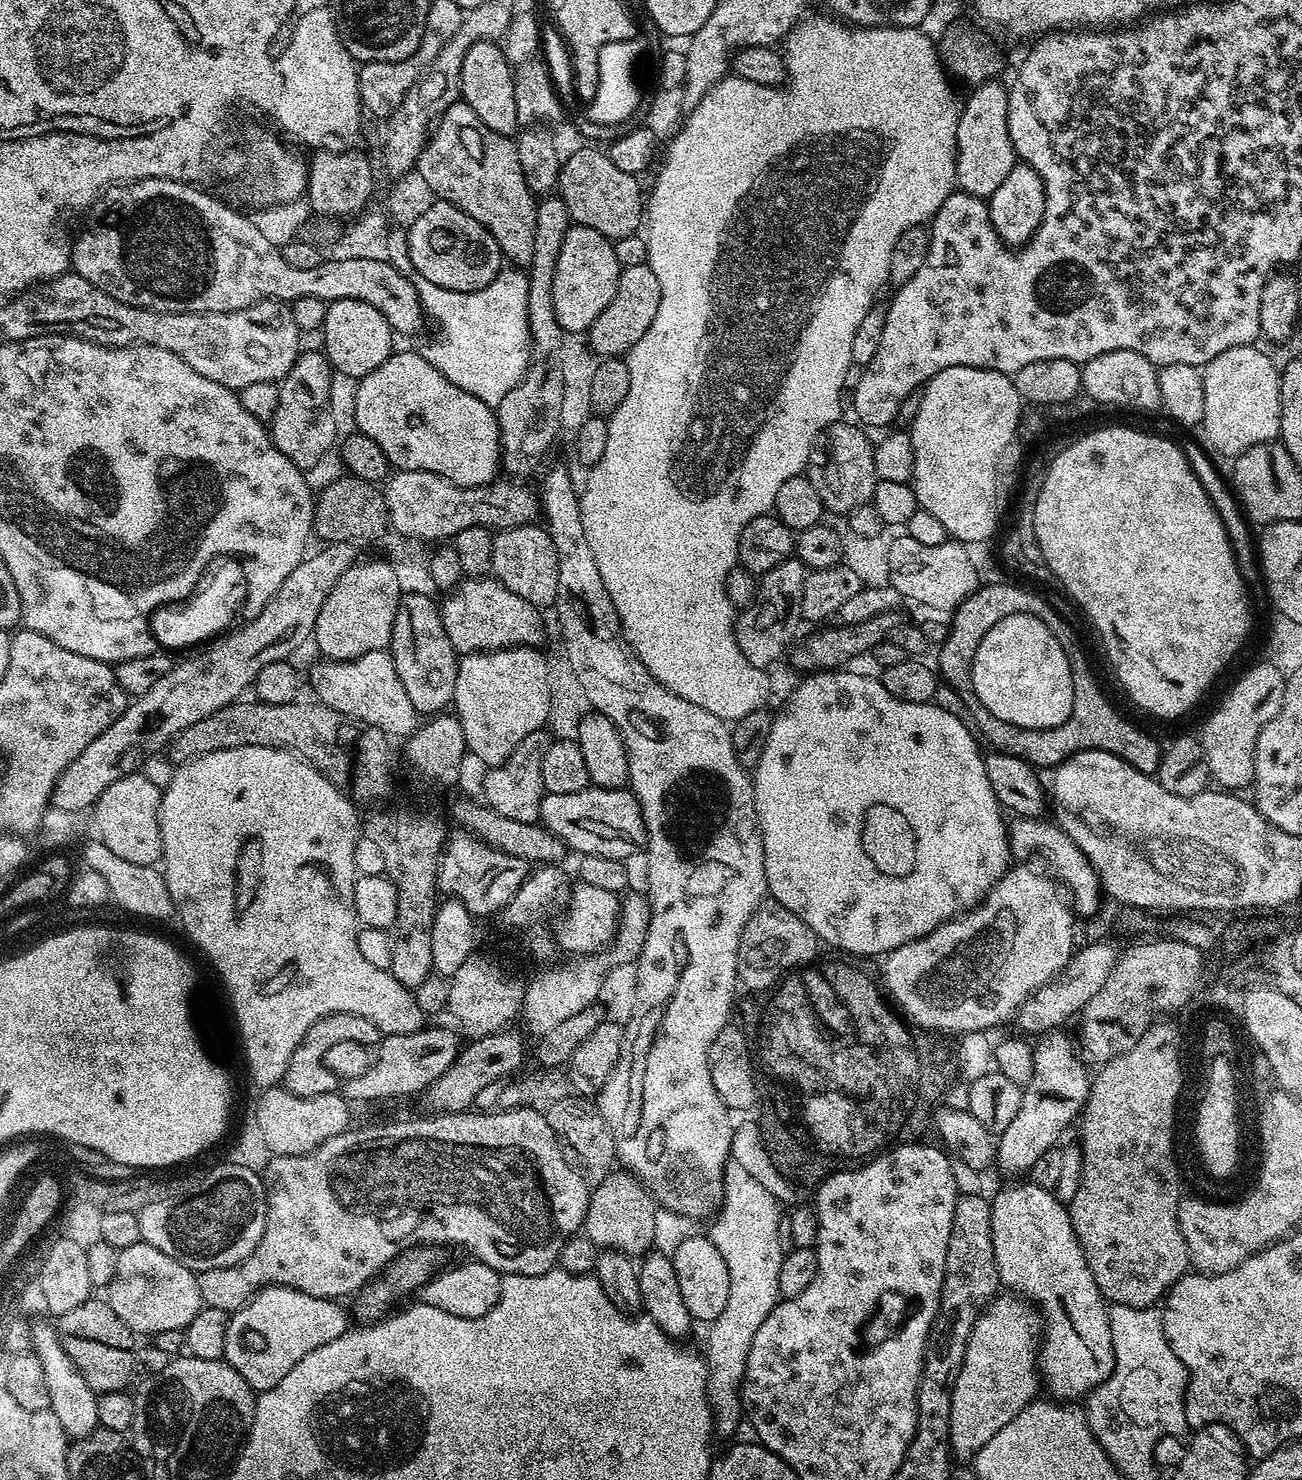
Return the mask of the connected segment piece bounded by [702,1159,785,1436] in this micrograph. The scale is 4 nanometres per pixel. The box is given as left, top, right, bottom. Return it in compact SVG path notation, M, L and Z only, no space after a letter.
M729 1159L724 1168L724 1203L720 1211L711 1221L712 1232L710 1238L714 1246L718 1246L718 1254L726 1262L726 1270L730 1272L730 1294L726 1298L726 1306L722 1314L714 1318L708 1325L708 1337L704 1340L704 1353L702 1359L706 1365L704 1378L704 1395L706 1408L710 1413L710 1428L720 1436L732 1436L736 1427L742 1420L742 1405L740 1402L740 1382L744 1379L746 1370L746 1358L750 1354L750 1346L754 1342L754 1334L758 1334L758 1326L766 1322L770 1310L781 1299L778 1286L778 1270L782 1270L784 1251L779 1246L779 1220L782 1215L782 1205L776 1200L774 1194L770 1194L765 1186L749 1175L745 1168L734 1159Z

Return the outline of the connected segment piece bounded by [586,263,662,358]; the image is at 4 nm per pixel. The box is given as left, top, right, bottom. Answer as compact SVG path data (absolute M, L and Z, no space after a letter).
M649 264L620 269L618 290L614 290L614 298L610 298L610 306L594 318L587 330L588 344L600 358L624 358L629 350L650 330L650 322L654 322L654 314L658 314L658 302L662 302L662 286L658 286L658 278Z

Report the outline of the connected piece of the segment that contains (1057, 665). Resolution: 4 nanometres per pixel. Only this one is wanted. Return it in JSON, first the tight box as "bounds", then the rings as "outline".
{"bounds":[971,612,1074,728],"outline":[[[1028,612],[1010,614],[990,629],[990,634],[982,638],[982,646],[974,654],[971,691],[976,692],[980,704],[993,720],[1001,720],[1019,728],[1057,728],[1070,718],[1074,706],[1074,686],[1072,685],[1072,661],[1064,652],[1064,647],[1050,634],[1043,619]]]}

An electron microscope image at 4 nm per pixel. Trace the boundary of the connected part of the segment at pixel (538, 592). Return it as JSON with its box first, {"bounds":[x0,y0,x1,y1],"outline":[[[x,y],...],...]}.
{"bounds":[491,522,558,609],"outline":[[[533,522],[497,531],[493,535],[491,575],[518,594],[518,598],[526,598],[538,609],[551,609],[558,594],[558,554],[547,527]]]}

